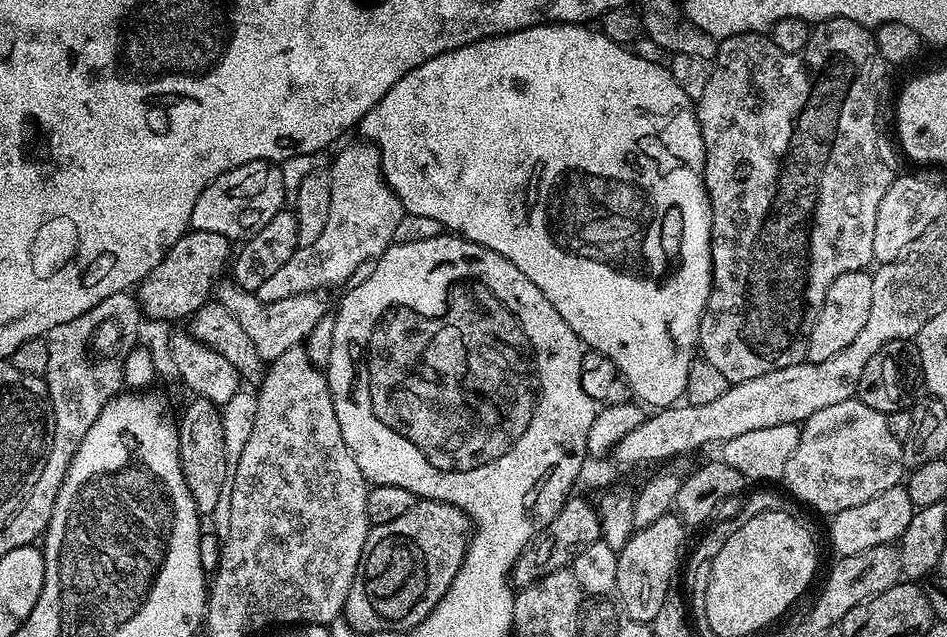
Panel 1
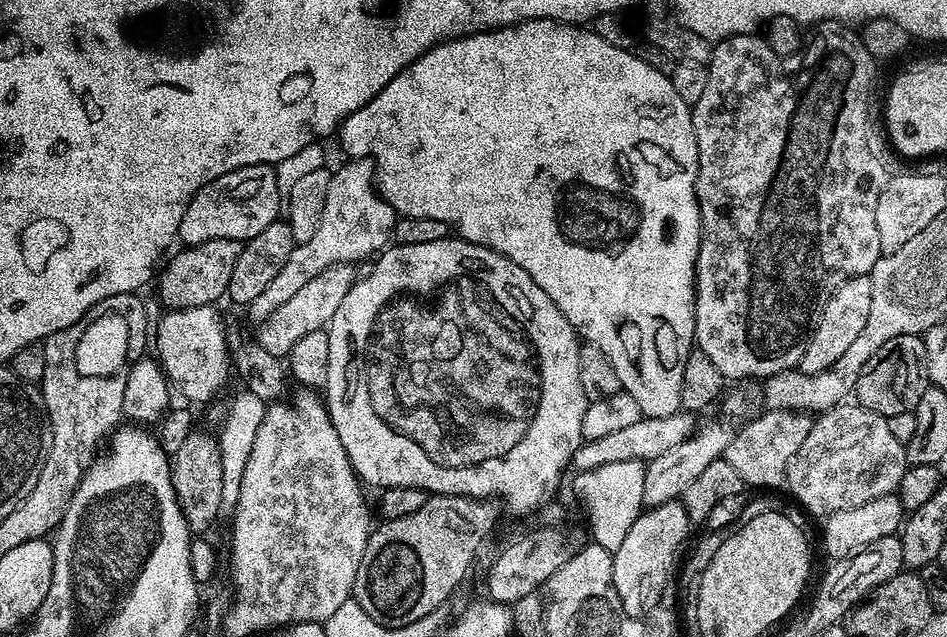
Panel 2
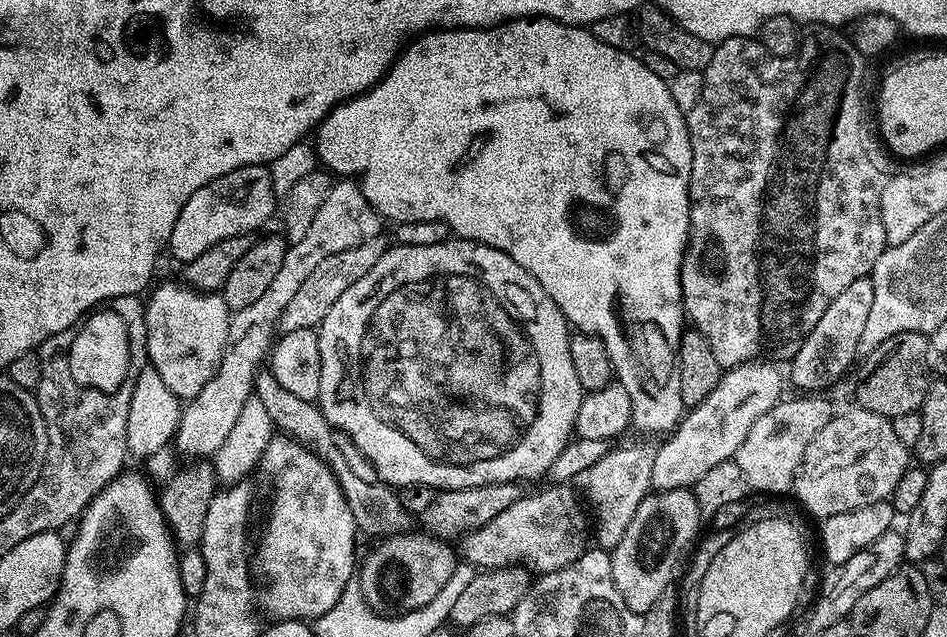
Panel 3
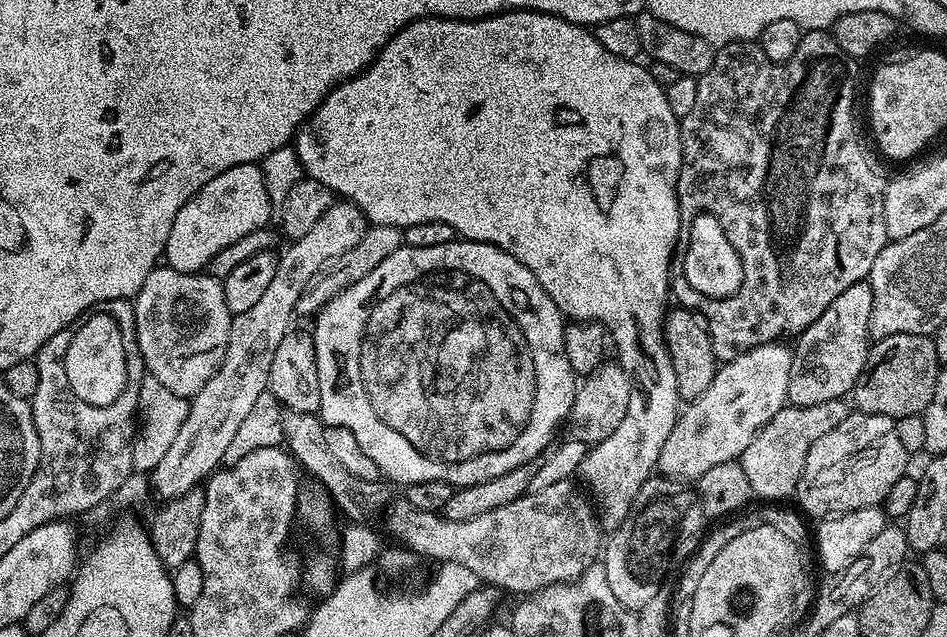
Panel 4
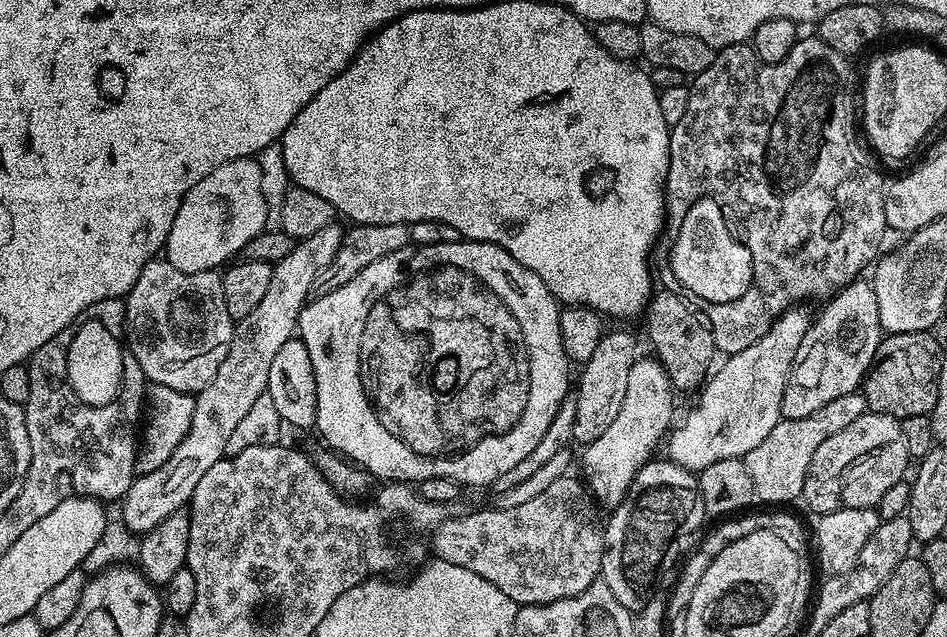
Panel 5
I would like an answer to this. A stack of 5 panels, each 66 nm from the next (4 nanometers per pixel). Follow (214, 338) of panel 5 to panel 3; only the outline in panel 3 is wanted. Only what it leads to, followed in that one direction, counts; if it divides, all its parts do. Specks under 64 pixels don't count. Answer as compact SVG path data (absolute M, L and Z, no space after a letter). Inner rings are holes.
M176 284L153 287L152 297L147 297L144 306L144 325L148 364L162 374L162 382L170 386L173 394L187 402L204 389L210 378L216 376L224 351L228 348L230 310L223 295L198 292L191 286L183 287L179 288Z

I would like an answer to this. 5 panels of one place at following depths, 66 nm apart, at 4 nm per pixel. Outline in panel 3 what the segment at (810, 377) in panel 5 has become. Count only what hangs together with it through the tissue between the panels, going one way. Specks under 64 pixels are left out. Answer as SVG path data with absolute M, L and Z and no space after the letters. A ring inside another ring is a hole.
M868 278L850 282L850 286L846 286L846 290L826 306L826 314L818 318L818 326L810 330L798 354L794 354L790 361L794 387L801 388L800 392L804 394L820 394L824 392L823 388L838 383L847 374L848 367L857 363L862 329L866 326L870 306L874 306L874 286Z

